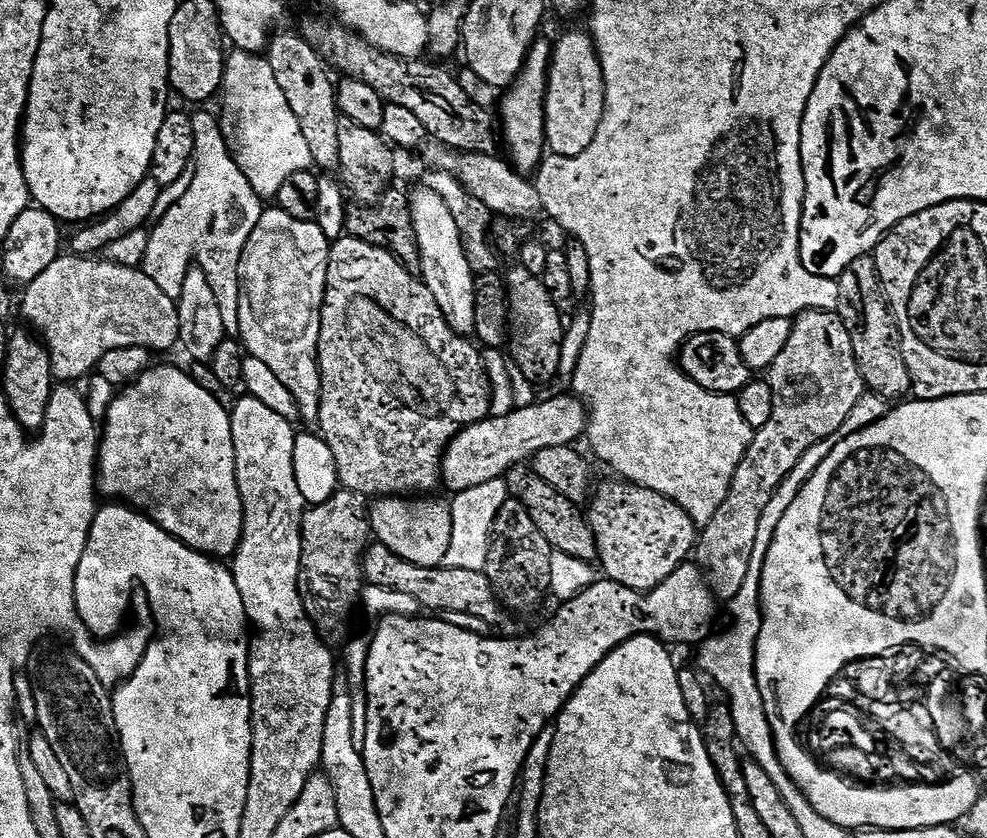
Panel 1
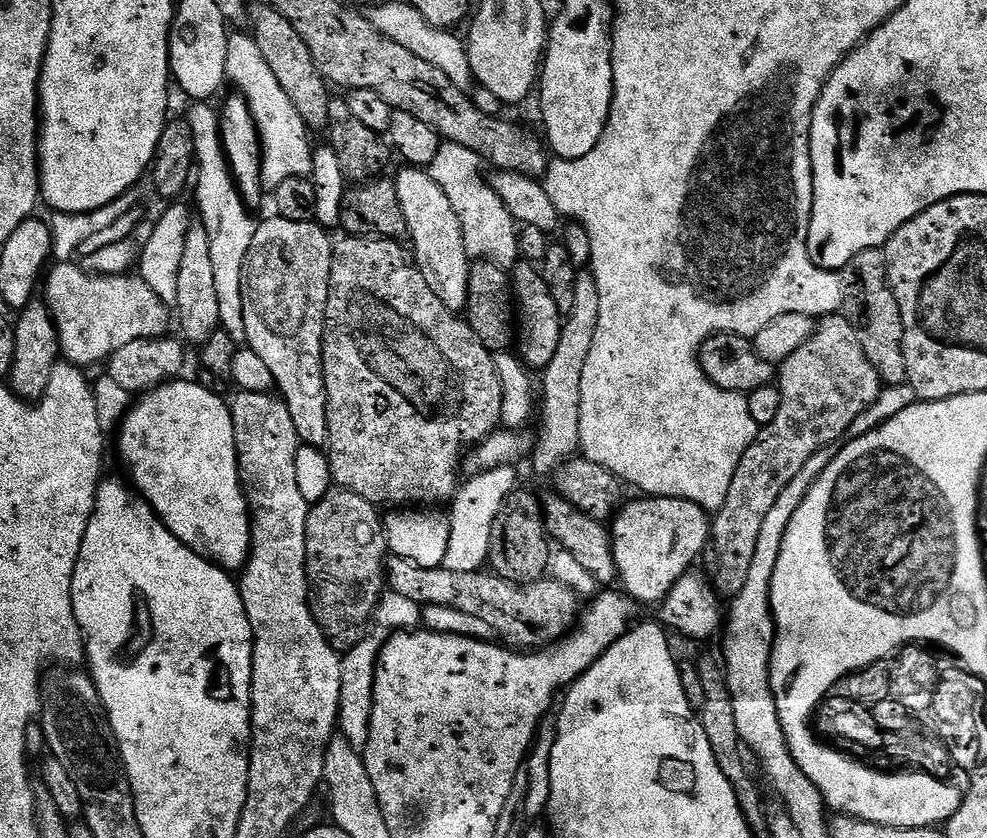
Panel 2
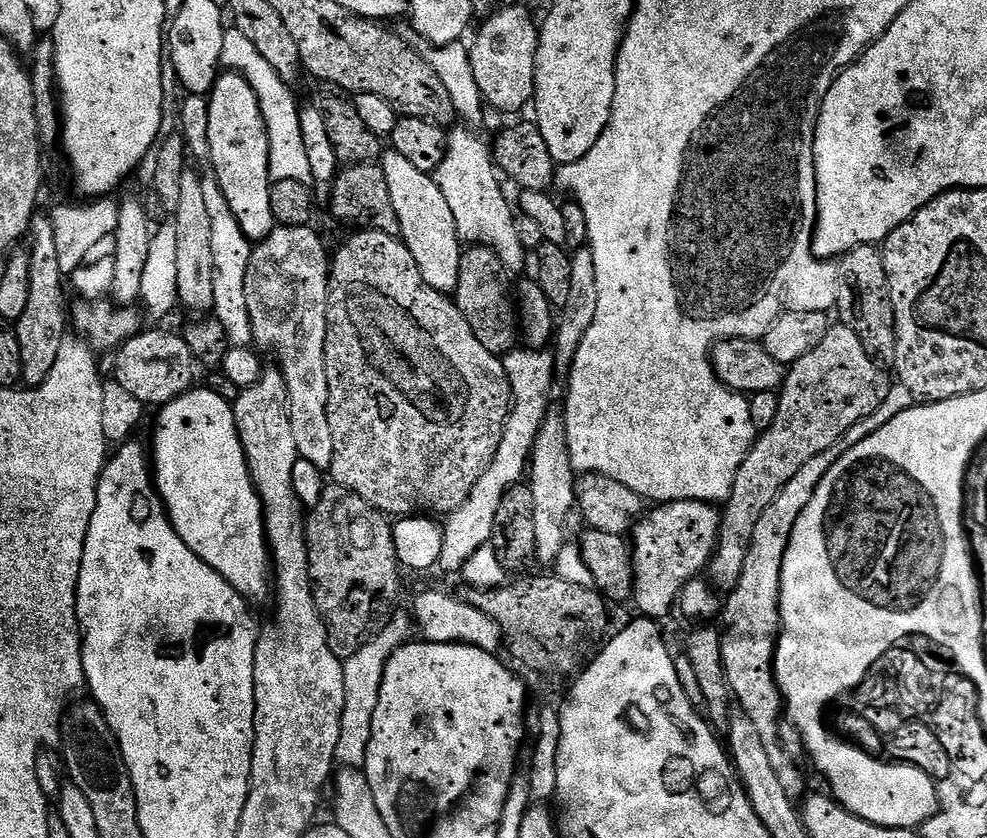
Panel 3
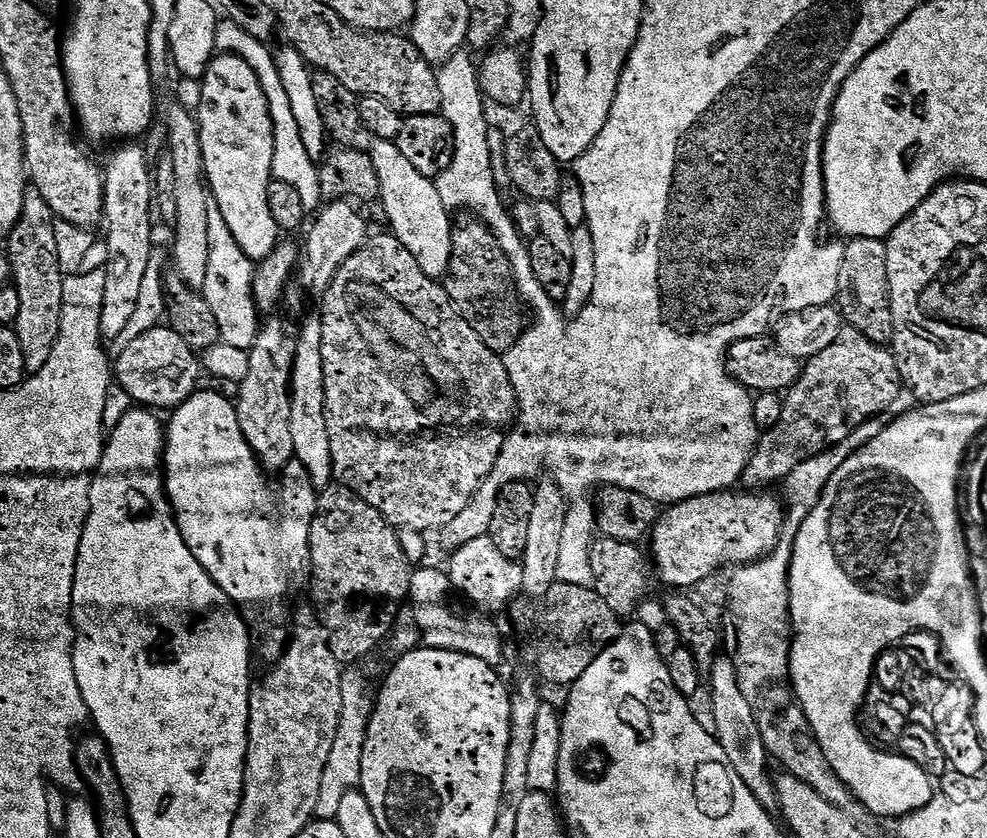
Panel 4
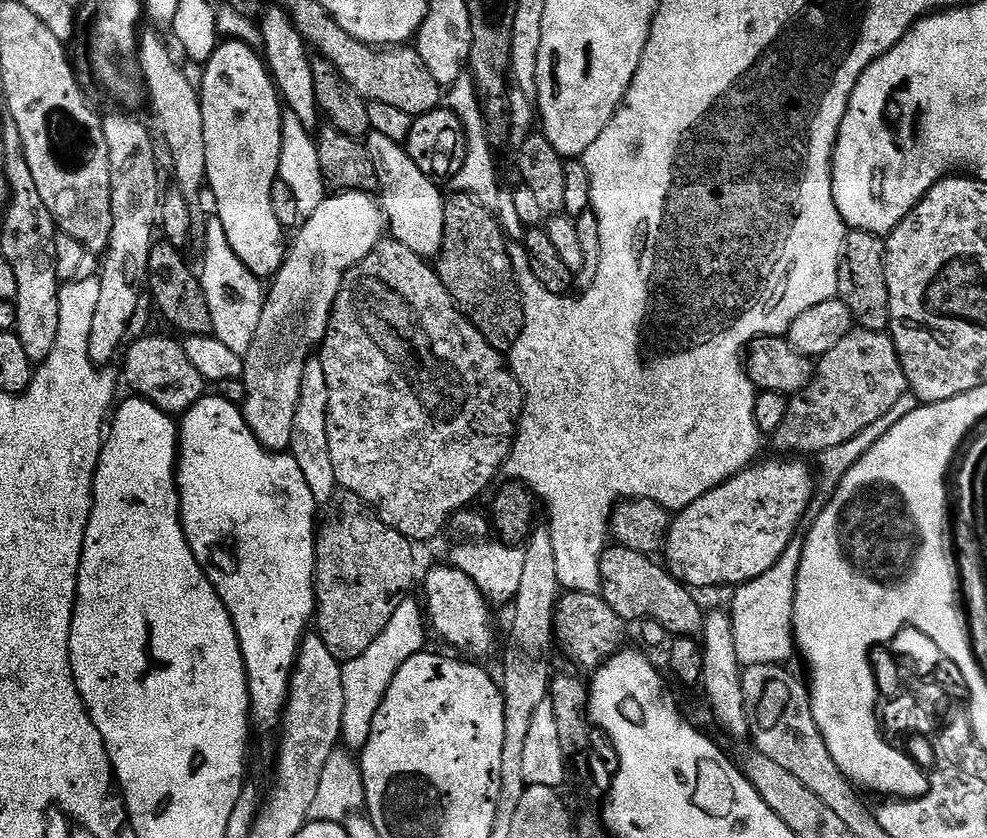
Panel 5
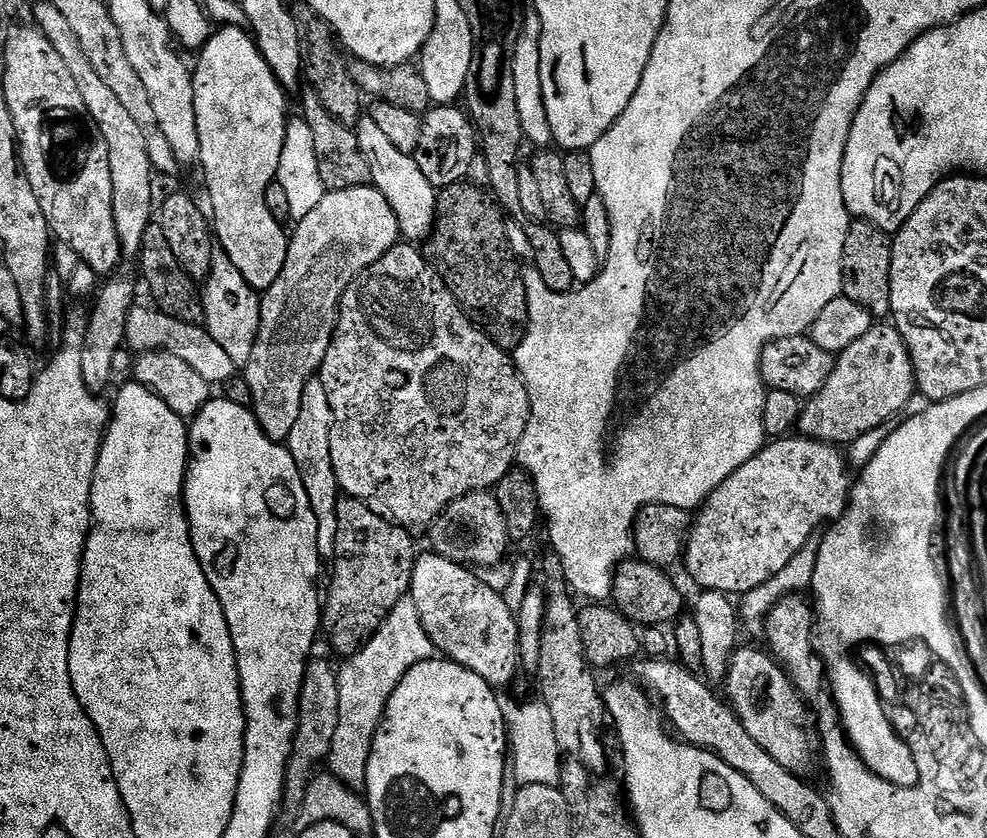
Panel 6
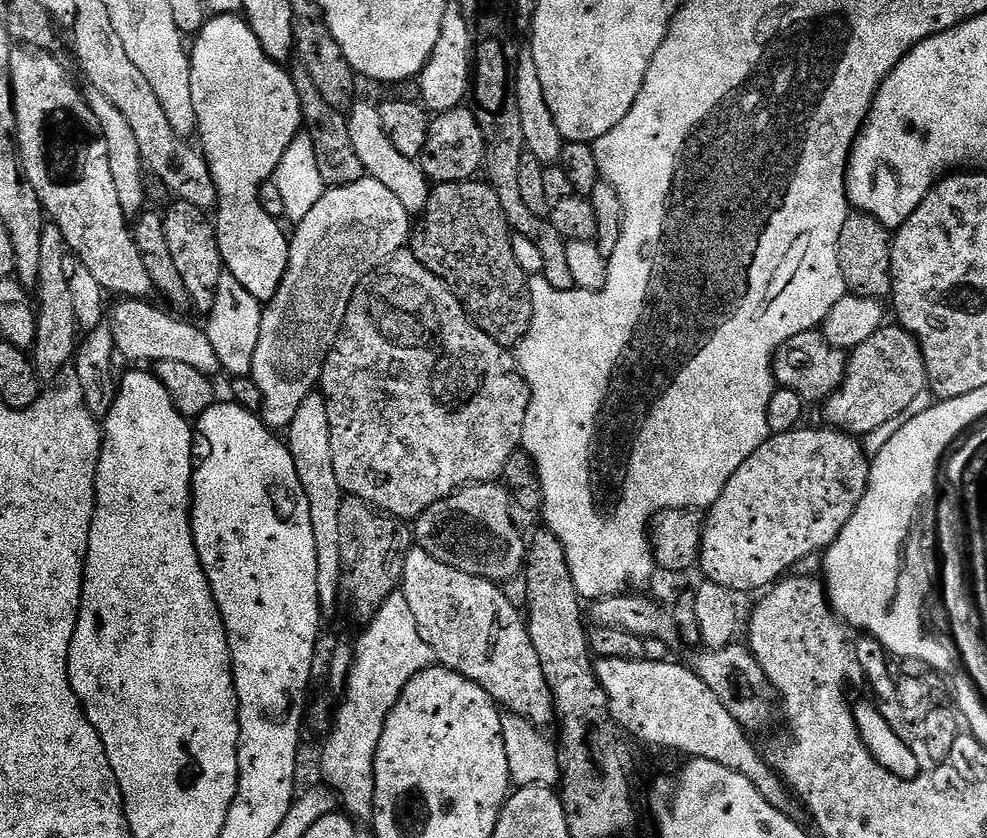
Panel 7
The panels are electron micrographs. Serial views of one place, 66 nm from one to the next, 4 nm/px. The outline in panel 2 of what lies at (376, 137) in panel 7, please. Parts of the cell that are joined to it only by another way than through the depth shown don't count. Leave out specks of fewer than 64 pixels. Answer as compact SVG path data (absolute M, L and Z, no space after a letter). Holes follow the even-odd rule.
M401 167L401 172L394 176L396 194L402 214L406 218L408 236L412 240L411 255L419 268L426 286L438 294L438 298L451 312L463 313L468 306L468 269L470 257L462 242L462 226L458 226L458 214L450 206L450 198L442 194L442 186L430 178L422 168Z

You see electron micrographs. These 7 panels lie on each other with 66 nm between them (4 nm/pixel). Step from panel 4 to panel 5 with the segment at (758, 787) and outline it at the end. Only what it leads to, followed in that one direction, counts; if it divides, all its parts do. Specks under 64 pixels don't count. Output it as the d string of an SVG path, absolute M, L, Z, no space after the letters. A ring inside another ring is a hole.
M727 611L708 612L702 629L702 678L704 696L712 707L712 716L724 727L728 736L736 740L749 739L748 719L746 718L746 694L742 690L742 665L734 646L734 626Z

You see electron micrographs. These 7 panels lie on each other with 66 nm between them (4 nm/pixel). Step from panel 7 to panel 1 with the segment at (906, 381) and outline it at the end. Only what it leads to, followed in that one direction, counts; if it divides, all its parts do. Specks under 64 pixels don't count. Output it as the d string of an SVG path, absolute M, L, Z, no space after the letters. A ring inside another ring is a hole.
M810 310L795 317L791 340L782 350L782 354L774 358L771 368L767 369L766 379L774 390L774 414L770 422L753 435L744 461L736 467L730 490L726 494L726 502L722 502L714 518L710 518L710 522L703 525L694 549L695 563L700 565L706 582L720 602L732 601L745 585L758 537L758 526L761 525L762 514L765 513L776 488L782 486L783 480L798 466L799 460L812 446L835 437L836 431L844 425L846 418L850 418L854 406L858 406L866 391L862 370L854 356L854 342L850 342L850 330L840 317L839 311Z

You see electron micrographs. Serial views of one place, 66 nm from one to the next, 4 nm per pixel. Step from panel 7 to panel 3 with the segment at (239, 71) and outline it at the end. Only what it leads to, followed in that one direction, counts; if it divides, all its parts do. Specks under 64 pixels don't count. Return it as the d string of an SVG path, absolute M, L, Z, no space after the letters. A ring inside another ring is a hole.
M224 70L216 77L216 85L207 93L209 106L209 156L218 186L242 230L249 241L259 242L272 232L274 221L270 210L270 177L268 175L268 162L270 160L270 142L266 134L266 124L258 106L258 100L250 82L240 73Z

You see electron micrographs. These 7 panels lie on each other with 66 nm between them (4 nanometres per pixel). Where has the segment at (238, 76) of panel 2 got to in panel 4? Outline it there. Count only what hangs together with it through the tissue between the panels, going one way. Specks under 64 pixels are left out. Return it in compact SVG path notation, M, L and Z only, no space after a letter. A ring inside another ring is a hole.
M256 46L252 56L247 57L247 61L250 70L254 70L254 74L258 74L258 82L262 82L262 90L266 94L266 100L270 106L270 116L274 122L272 175L275 179L294 186L294 190L298 190L298 195L302 197L302 206L306 206L306 210L312 214L321 207L322 201L325 199L320 185L320 170L317 161L312 160L306 154L305 143L302 142L298 132L297 119L294 118L293 109L290 107L289 95L283 89L273 53L271 51L268 53L264 48L267 47Z

